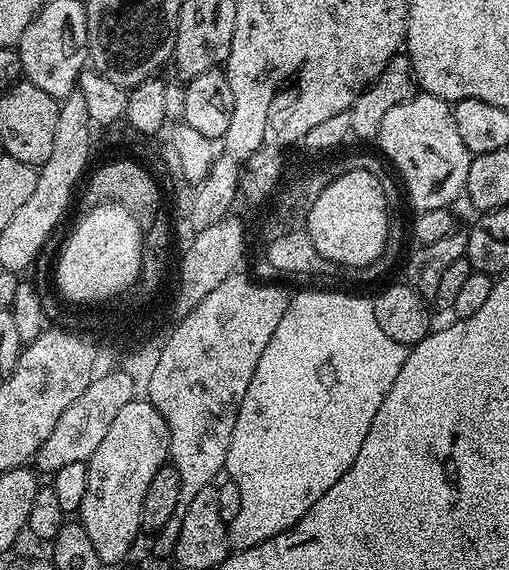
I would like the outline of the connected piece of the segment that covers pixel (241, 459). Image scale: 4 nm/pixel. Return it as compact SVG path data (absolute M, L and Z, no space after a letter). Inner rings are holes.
M305 290L302 294L294 293L290 297L289 307L283 312L283 320L279 320L275 336L267 340L267 348L263 348L263 356L259 356L255 376L251 376L251 384L247 384L225 461L225 470L228 477L238 485L241 499L238 516L227 523L229 544L234 551L246 550L291 529L300 518L306 517L316 507L319 496L323 496L327 488L335 484L335 480L348 475L351 464L355 464L355 456L359 456L359 448L363 448L363 440L367 440L367 432L371 428L371 420L375 420L375 412L379 412L379 404L383 404L387 392L391 392L391 384L395 384L395 376L399 376L399 368L403 368L406 353L407 348L403 344L391 340L391 336L379 328L379 320L375 320L373 304L368 297L365 299L357 294L340 294L337 290Z

